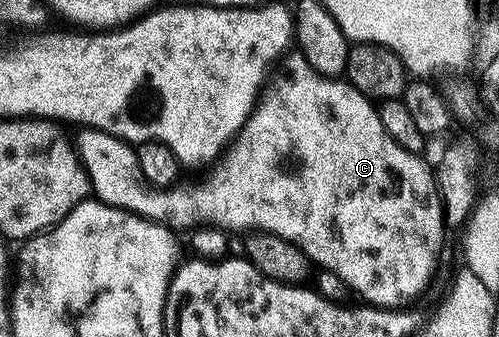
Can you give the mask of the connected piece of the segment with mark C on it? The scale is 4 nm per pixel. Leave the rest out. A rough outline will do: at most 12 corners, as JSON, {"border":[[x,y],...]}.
{"border":[[284,55],[186,186],[82,129],[96,201],[260,232],[405,308],[445,246],[424,157]]}

